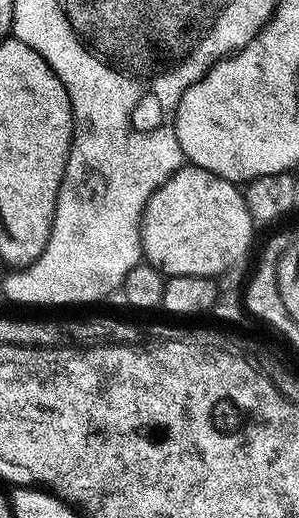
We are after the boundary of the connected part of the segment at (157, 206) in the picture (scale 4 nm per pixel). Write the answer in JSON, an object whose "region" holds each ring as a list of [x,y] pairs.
{"region":[[[188,163],[181,167],[173,177],[166,179],[166,183],[162,183],[162,187],[158,187],[154,191],[152,198],[146,203],[146,207],[144,208],[144,221],[140,224],[140,248],[142,250],[143,260],[168,277],[177,277],[178,275],[202,275],[203,277],[216,279],[219,278],[219,273],[226,272],[235,261],[240,261],[247,255],[248,248],[252,245],[252,228],[254,228],[254,222],[244,202],[243,192],[241,192],[233,182],[222,179],[202,167]]]}

